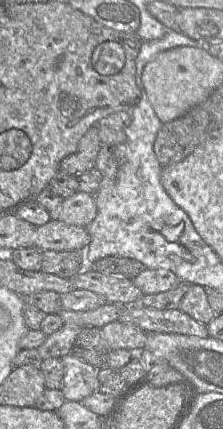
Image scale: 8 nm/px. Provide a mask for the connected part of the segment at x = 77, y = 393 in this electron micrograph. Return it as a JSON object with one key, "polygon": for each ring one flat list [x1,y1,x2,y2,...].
{"polygon":[[72,353,62,358,65,374,61,384,67,401,81,402,99,391,98,368,74,356]]}

